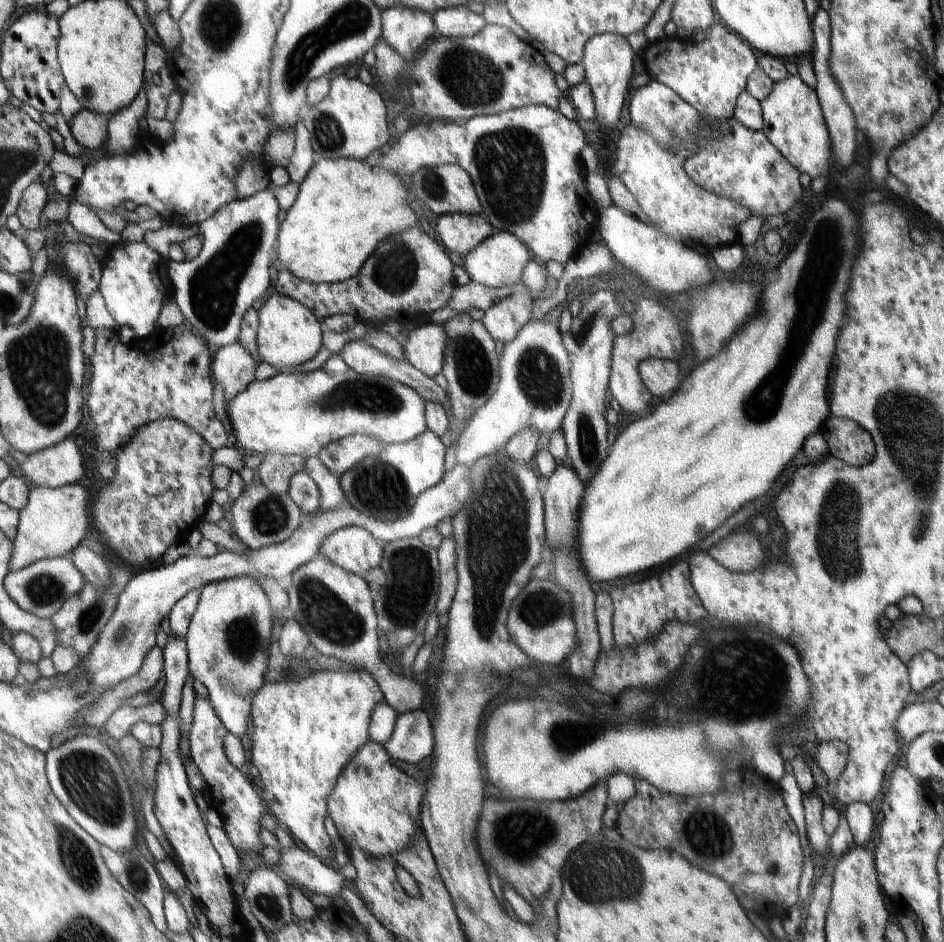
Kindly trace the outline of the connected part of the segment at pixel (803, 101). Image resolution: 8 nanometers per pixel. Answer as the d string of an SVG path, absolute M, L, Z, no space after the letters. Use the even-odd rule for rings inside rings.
M788 75L784 80L773 84L772 92L761 102L763 114L763 127L761 131L768 140L780 151L788 162L792 163L799 172L805 172L810 178L825 178L830 180L834 170L831 158L831 140L822 114L822 109L815 90L806 86L799 75Z

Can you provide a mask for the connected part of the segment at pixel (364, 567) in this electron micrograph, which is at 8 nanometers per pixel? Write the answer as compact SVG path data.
M357 526L339 528L327 534L318 555L348 572L363 577L374 567L380 567L383 549L366 530Z

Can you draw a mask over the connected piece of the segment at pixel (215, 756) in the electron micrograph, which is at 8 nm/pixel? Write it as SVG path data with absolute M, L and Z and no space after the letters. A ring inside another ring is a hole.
M196 697L193 721L189 729L189 757L203 774L207 782L207 790L210 791L213 800L213 808L222 816L222 828L228 835L231 845L237 850L240 858L248 853L259 853L263 850L263 842L260 840L259 819L268 812L261 796L258 784L238 770L226 758L223 749L223 738L228 733L227 728L216 716L212 703L208 699Z

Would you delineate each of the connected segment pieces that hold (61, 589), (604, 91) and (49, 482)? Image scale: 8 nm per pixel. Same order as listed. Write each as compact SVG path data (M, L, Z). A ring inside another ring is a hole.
M69 556L38 559L17 571L9 571L3 580L10 598L22 609L40 618L50 618L65 600L85 587L84 575L75 568Z
M602 33L593 36L586 43L582 62L585 68L585 81L590 85L593 94L597 120L601 126L600 136L604 142L609 139L608 135L614 129L618 129L618 119L622 104L624 104L624 97L631 93L630 80L635 56L627 37L622 35Z
M72 437L50 448L32 453L20 464L24 477L27 476L41 487L61 487L77 483L85 474L86 462Z

